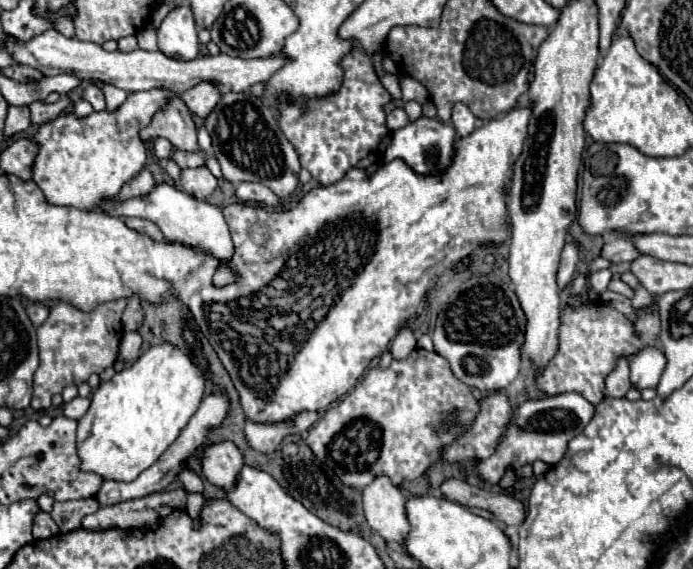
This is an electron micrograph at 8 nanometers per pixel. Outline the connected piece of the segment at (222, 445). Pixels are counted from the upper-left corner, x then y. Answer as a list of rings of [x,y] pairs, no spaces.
[[[218,441],[204,447],[202,473],[216,487],[230,489],[242,465],[244,465],[242,453],[232,441]]]

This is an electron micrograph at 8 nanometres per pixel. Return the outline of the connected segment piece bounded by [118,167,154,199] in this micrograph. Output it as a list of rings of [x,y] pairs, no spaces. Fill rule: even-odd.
[[[144,167],[136,177],[132,177],[122,191],[118,193],[120,199],[128,199],[128,197],[138,197],[138,195],[146,195],[146,191],[150,191],[150,187],[154,187],[154,179],[152,173]]]

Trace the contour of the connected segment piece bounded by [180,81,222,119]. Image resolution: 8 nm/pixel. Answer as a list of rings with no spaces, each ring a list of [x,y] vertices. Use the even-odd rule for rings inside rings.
[[[204,81],[204,83],[198,83],[196,87],[192,87],[190,91],[184,91],[180,97],[194,115],[204,119],[216,107],[222,93],[218,91],[218,87],[214,83]]]

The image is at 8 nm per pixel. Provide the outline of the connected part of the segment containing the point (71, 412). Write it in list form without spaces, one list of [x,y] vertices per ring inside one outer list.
[[[76,397],[76,399],[72,399],[70,403],[64,405],[64,417],[78,421],[78,419],[88,411],[88,407],[90,407],[90,399]]]

